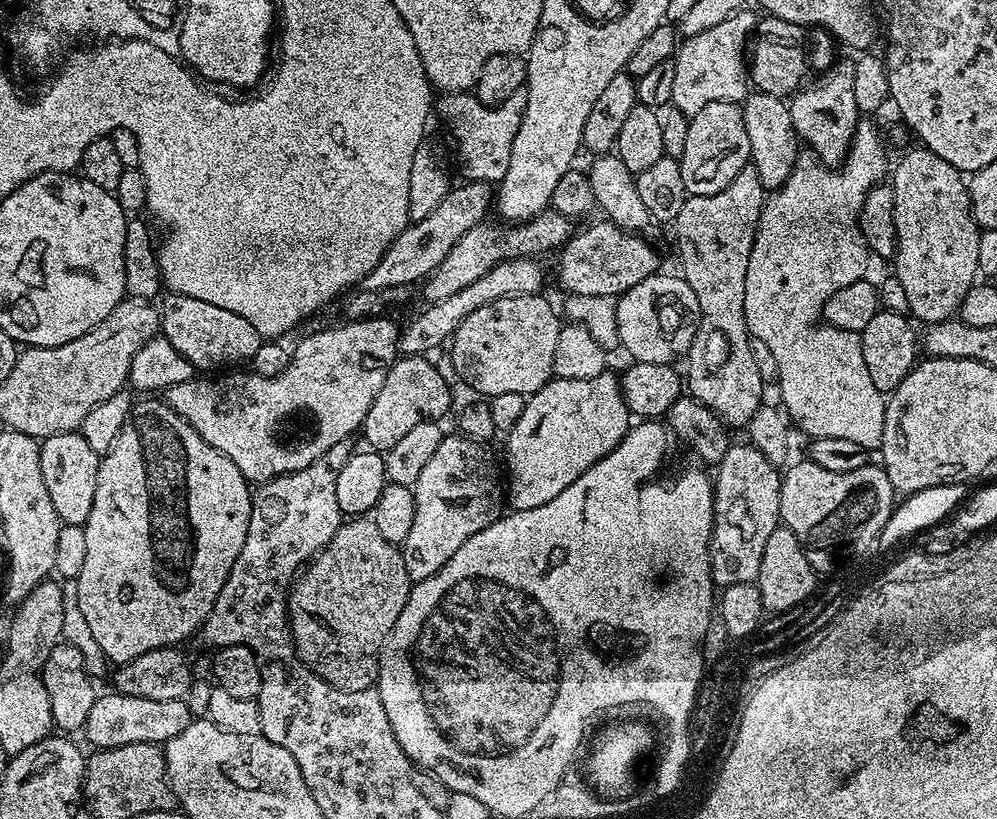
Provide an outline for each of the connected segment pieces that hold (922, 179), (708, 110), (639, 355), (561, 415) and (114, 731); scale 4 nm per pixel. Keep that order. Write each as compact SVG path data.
M915 146L900 161L895 161L890 172L894 190L894 226L896 227L896 254L894 275L906 290L908 312L925 325L953 319L959 313L960 303L966 298L972 285L977 283L978 238L981 227L972 217L972 203L968 197L965 177L946 158L938 158L930 149Z
M714 101L702 107L688 121L688 148L679 158L682 182L689 196L709 196L726 190L734 182L734 174L750 162L750 138L746 138L746 122L739 103Z
M657 274L638 282L626 290L616 302L618 338L620 348L632 355L633 361L672 364L676 359L687 357L698 330L700 311L694 290L679 275Z
M605 370L594 378L578 378L577 380L551 379L542 390L527 397L522 415L518 422L507 429L508 441L504 444L504 452L508 455L508 472L506 468L506 504L511 511L534 510L534 506L546 506L550 498L558 498L570 482L582 478L594 462L598 462L606 454L614 450L622 442L630 427L630 413L620 396L620 378L612 370Z
M115 690L109 693L109 696L97 695L82 729L82 736L85 736L93 744L91 747L96 750L130 746L134 742L163 746L170 738L174 738L174 734L182 734L182 730L186 730L186 726L190 726L194 719L194 713L188 709L187 699L154 702L150 698L123 696Z

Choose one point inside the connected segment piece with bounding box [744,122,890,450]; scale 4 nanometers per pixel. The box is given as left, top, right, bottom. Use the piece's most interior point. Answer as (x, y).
(809, 243)

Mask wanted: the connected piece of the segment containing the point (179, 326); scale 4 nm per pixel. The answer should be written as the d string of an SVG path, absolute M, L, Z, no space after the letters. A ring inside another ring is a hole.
M167 293L163 300L162 306L160 305L161 335L164 335L197 371L245 365L264 343L264 338L246 318L241 318L230 310L219 309L210 302L176 293Z

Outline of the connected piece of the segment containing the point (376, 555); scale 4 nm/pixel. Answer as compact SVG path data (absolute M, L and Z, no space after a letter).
M371 518L345 519L340 525L338 534L334 534L332 541L318 555L312 557L303 571L292 581L288 593L288 625L292 628L292 644L296 647L300 661L318 678L322 678L327 684L338 690L346 690L347 692L369 691L376 683L376 673L380 667L380 654L388 642L388 636L392 632L394 622L398 622L398 614L402 614L402 606L406 606L413 583L414 581L406 574L403 551L397 545L386 542L386 538L382 538L382 533L379 532L378 526L374 526Z

